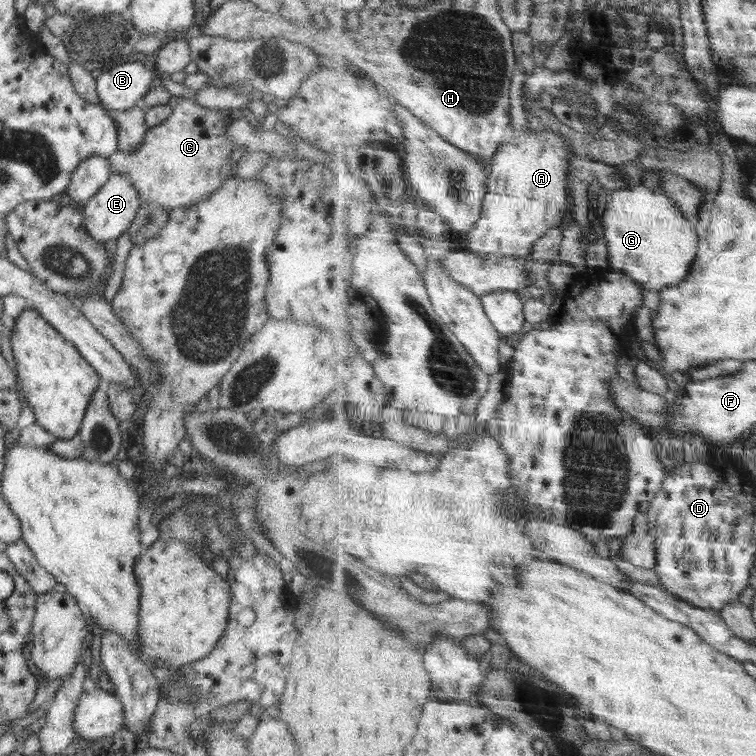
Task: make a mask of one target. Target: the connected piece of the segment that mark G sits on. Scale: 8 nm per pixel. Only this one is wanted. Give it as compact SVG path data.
M645 184L613 190L611 204L600 218L609 250L609 266L620 268L644 288L661 291L692 274L700 246L696 223L664 191Z

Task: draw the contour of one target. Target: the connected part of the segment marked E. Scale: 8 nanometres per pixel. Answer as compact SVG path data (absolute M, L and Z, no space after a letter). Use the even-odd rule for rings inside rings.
M112 172L104 186L81 207L87 233L97 242L108 242L112 238L118 238L131 227L140 206L138 191L127 176L120 172Z

